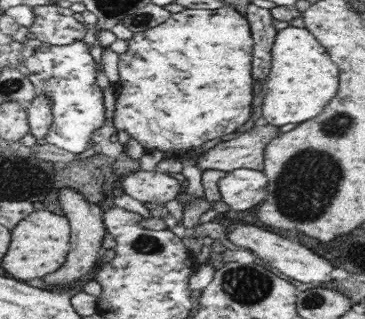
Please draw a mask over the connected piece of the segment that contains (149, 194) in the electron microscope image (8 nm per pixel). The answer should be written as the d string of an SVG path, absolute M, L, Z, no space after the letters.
M136 171L121 180L124 193L143 204L166 203L174 200L180 192L180 182L168 175L155 171Z

